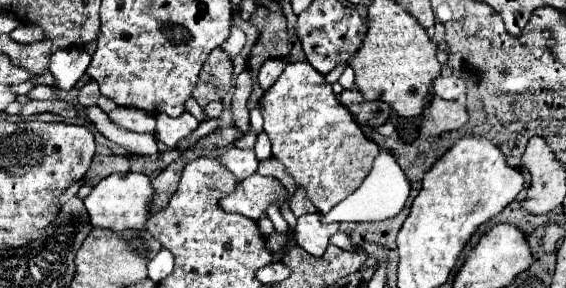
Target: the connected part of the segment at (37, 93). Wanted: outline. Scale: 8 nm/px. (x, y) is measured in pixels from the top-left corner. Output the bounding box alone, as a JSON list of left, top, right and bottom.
[28,84,56,100]

